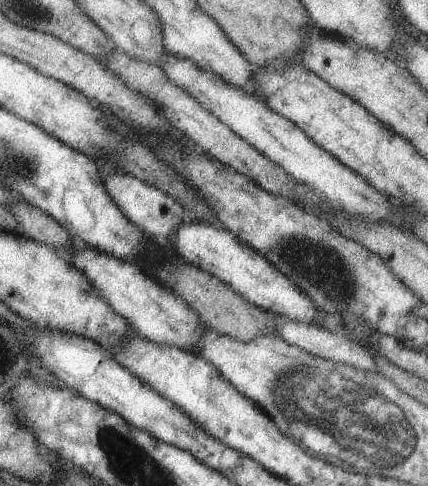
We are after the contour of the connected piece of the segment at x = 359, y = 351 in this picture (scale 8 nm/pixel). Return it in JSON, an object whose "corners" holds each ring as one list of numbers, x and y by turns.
{"corners":[[272,314,272,316,274,316,274,334,280,336,290,346,298,346,300,350,304,350,304,352,308,352,320,360,328,360,328,362,336,362,336,364,348,364,348,366,354,366,354,368,364,370,364,372,376,370,376,360,370,356,370,352,362,344,352,342,346,336,338,336,338,334,328,332,328,330,314,326,314,324,298,322,298,320,292,320,286,316,276,316,276,314]]}

